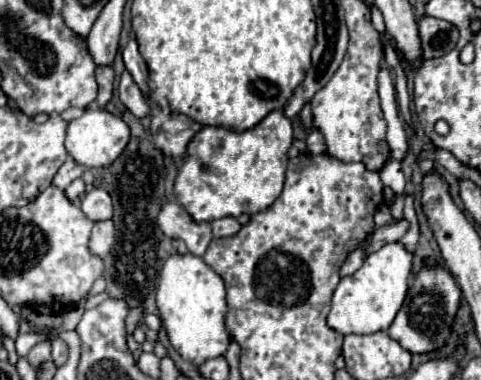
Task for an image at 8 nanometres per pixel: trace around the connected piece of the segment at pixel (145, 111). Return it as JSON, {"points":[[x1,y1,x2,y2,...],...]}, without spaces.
{"points":[[125,71,121,75,121,83,119,83,119,99,121,103,135,115,135,117,147,117,149,115,149,105,143,97,143,93,139,91,139,87,135,85,133,77]]}

